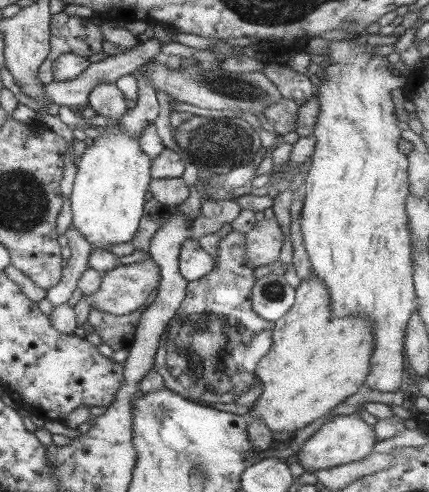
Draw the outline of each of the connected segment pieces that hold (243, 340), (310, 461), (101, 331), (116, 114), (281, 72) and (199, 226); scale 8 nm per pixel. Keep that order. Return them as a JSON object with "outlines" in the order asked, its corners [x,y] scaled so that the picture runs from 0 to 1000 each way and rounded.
{"outlines":[[[[550,470],[531,472],[527,480],[517,480],[508,488],[508,524],[501,528],[499,545],[471,567],[462,567],[436,577],[434,602],[420,626],[410,634],[410,642],[396,650],[389,659],[389,671],[375,683],[371,691],[371,709],[361,720],[359,752],[380,764],[385,776],[385,789],[401,793],[401,797],[415,799],[420,805],[441,811],[457,821],[471,825],[487,825],[503,833],[538,837],[550,846],[573,846],[580,841],[587,827],[597,821],[604,805],[613,797],[611,774],[597,764],[597,746],[606,732],[615,728],[615,722],[625,720],[636,697],[636,671],[639,657],[615,650],[615,646],[601,644],[601,638],[587,630],[587,583],[597,573],[592,563],[592,547],[599,543],[585,528],[578,528],[573,520],[573,484],[571,476],[555,476]]],[[[834,839],[783,843],[704,902],[692,927],[713,959],[732,963],[734,955],[779,951],[858,929],[867,923],[879,896],[874,870],[853,860]]],[[[366,589],[347,596],[343,612],[331,618],[322,632],[289,638],[289,642],[266,642],[252,634],[228,634],[214,630],[203,650],[242,699],[252,699],[263,713],[303,705],[312,697],[319,663],[326,657],[331,638],[359,616],[366,606]]],[[[254,167],[231,171],[210,185],[205,215],[219,220],[228,234],[263,242],[266,246],[252,250],[249,256],[268,262],[280,258],[280,250],[266,250],[270,242],[289,234],[301,222],[294,205],[294,197],[270,177],[270,169]]],[[[632,126],[611,144],[655,187],[660,199],[683,203],[697,215],[732,199],[732,175],[723,157],[660,136],[657,130]]],[[[471,407],[469,439],[448,453],[443,484],[464,490],[471,482],[503,474],[524,455],[541,455],[564,431],[545,407]]]]}

